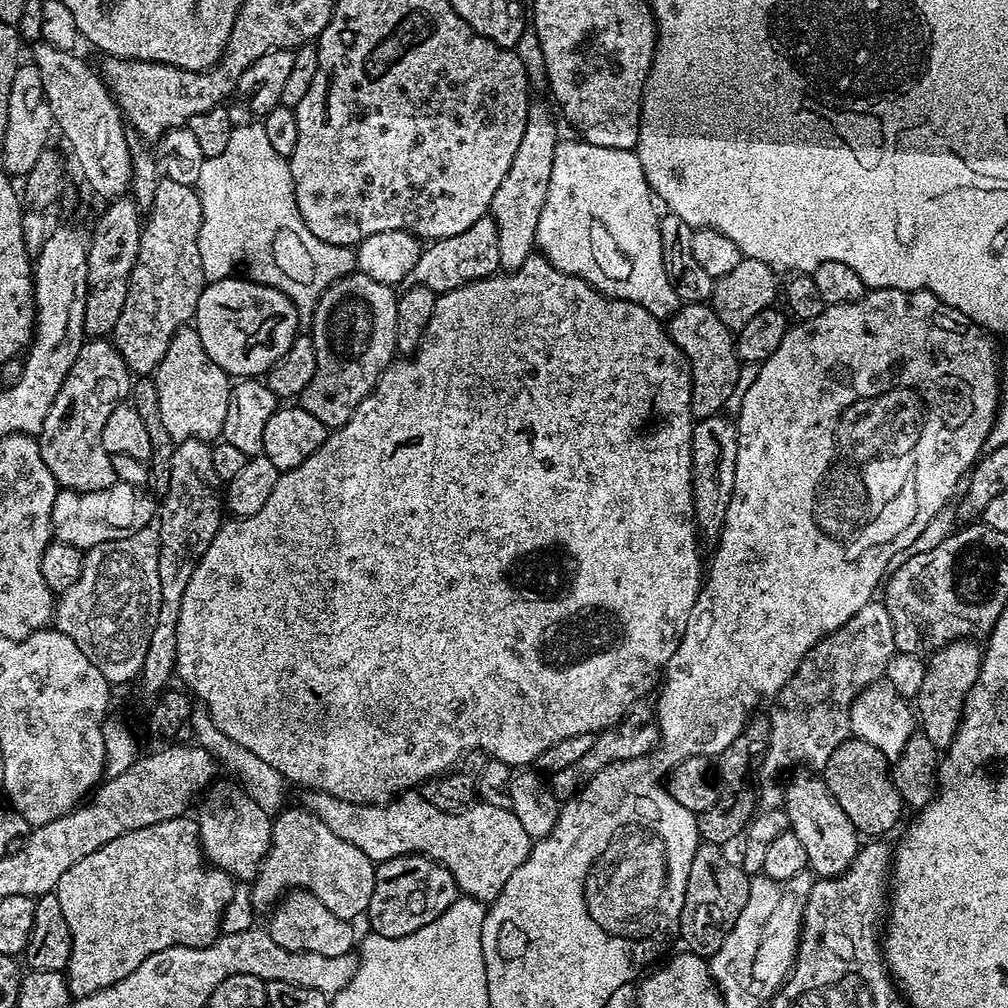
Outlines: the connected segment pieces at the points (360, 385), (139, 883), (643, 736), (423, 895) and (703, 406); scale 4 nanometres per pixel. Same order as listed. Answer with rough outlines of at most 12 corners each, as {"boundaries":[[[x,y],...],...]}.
{"boundaries":[[[359,270],[330,284],[298,397],[342,427],[396,351],[397,293]],[[188,814],[122,834],[54,891],[75,997],[216,939],[234,880]],[[637,702],[595,733],[576,764],[551,773],[553,792],[571,798],[588,777],[660,742],[656,713]],[[423,854],[376,864],[366,920],[405,936],[457,899],[452,871]],[[685,303],[668,337],[692,370],[696,420],[723,413],[742,361],[733,329]]]}

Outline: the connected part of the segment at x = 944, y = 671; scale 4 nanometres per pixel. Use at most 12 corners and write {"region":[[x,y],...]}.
{"region":[[975,639],[927,657],[914,712],[937,750],[956,733],[980,673]]}

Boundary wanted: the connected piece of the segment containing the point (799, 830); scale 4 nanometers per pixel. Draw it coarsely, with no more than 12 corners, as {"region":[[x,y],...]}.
{"region":[[794,777],[782,807],[820,878],[844,874],[862,840],[823,779]]}

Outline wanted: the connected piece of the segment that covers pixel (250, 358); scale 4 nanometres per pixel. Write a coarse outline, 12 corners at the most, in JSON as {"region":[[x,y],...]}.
{"region":[[247,278],[205,283],[194,327],[232,378],[263,377],[301,324]]}

